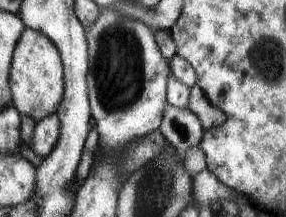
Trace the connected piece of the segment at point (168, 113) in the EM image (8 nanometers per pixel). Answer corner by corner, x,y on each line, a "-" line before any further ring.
171,104
163,110
159,130
181,156
184,156
187,149
197,147
204,134
199,117
191,109
179,109

